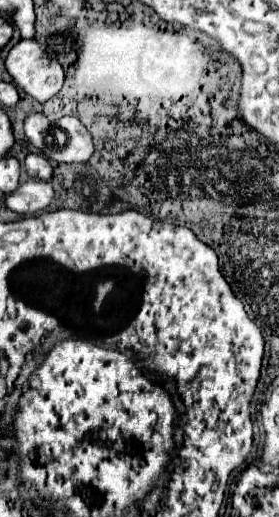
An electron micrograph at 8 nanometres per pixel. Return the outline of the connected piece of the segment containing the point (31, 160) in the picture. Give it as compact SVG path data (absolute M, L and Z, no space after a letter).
M30 153L24 161L26 165L26 171L30 177L34 179L42 179L42 181L48 181L52 177L52 165L48 163L46 157L38 155L38 153Z

